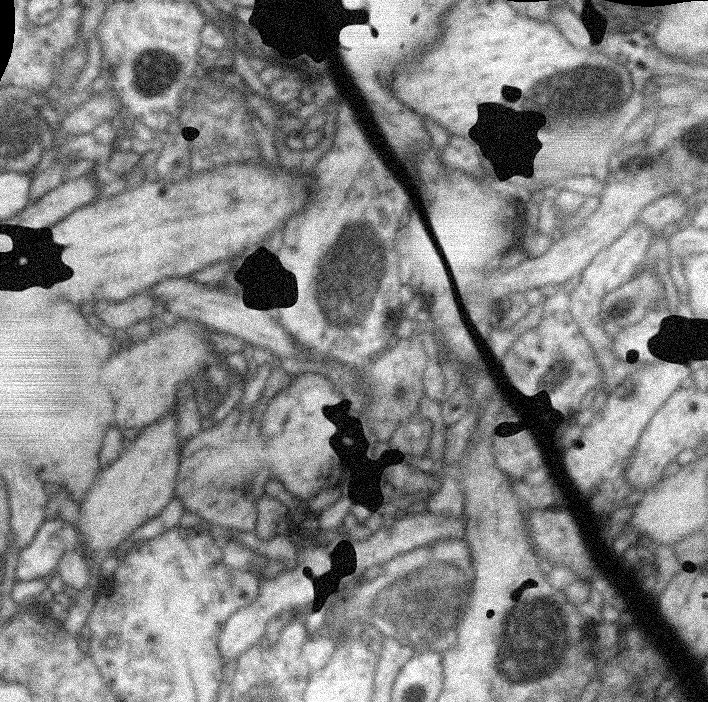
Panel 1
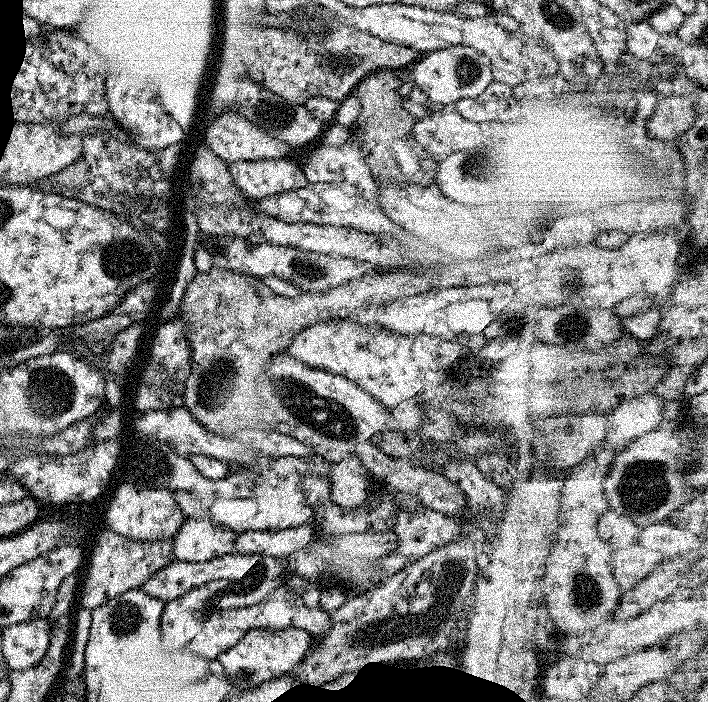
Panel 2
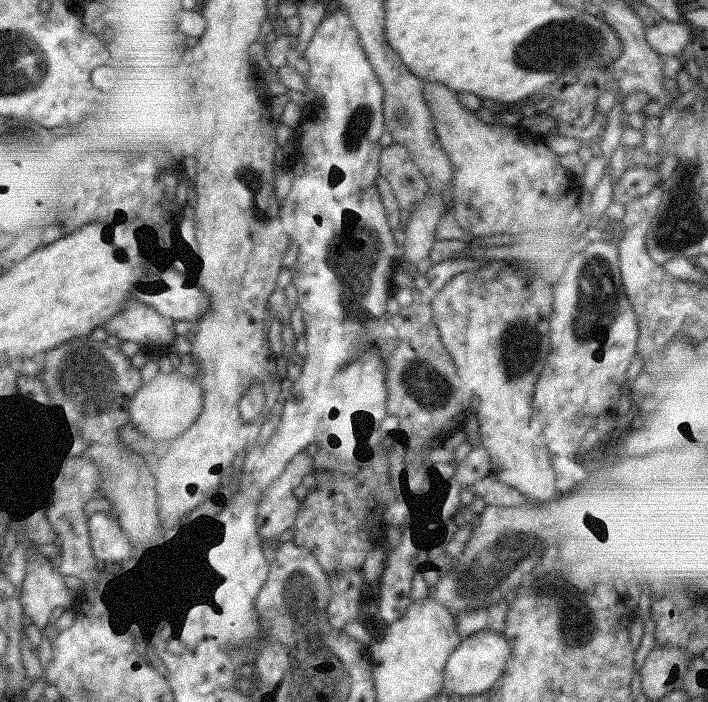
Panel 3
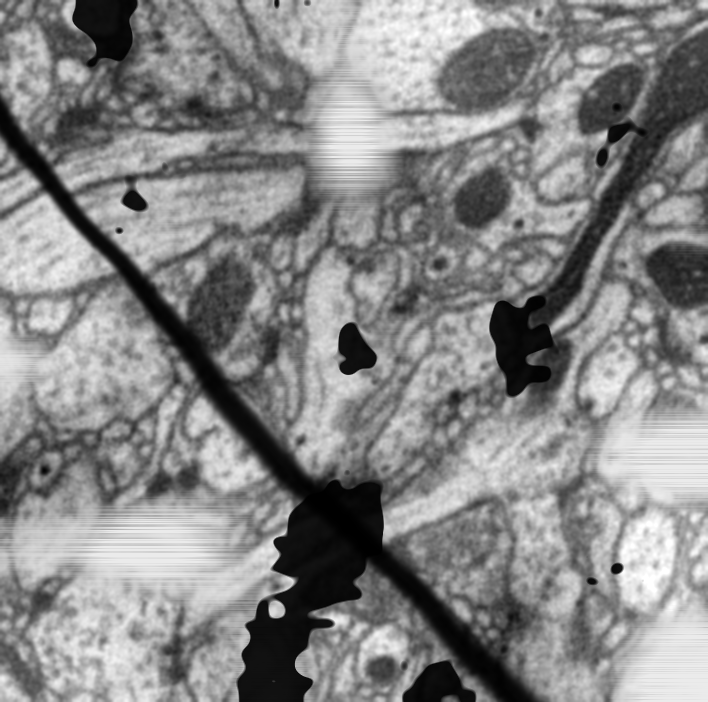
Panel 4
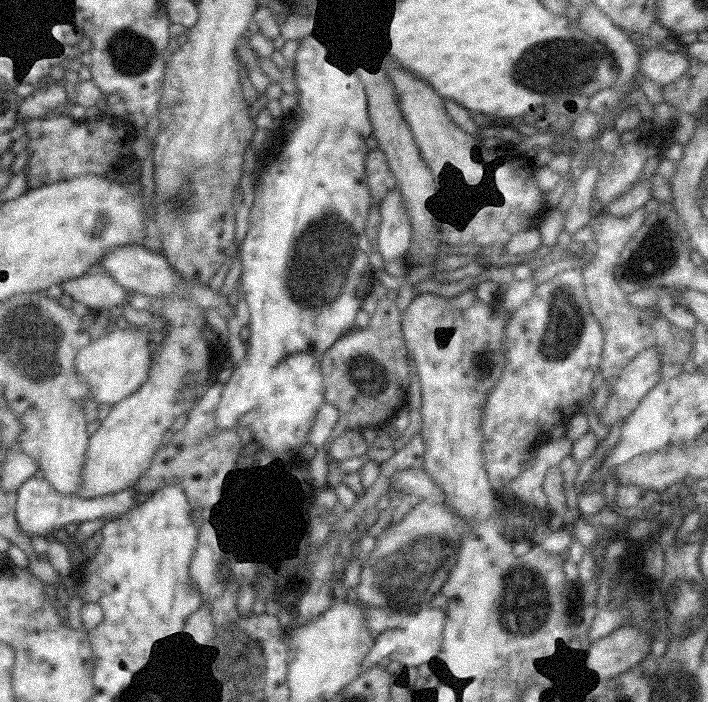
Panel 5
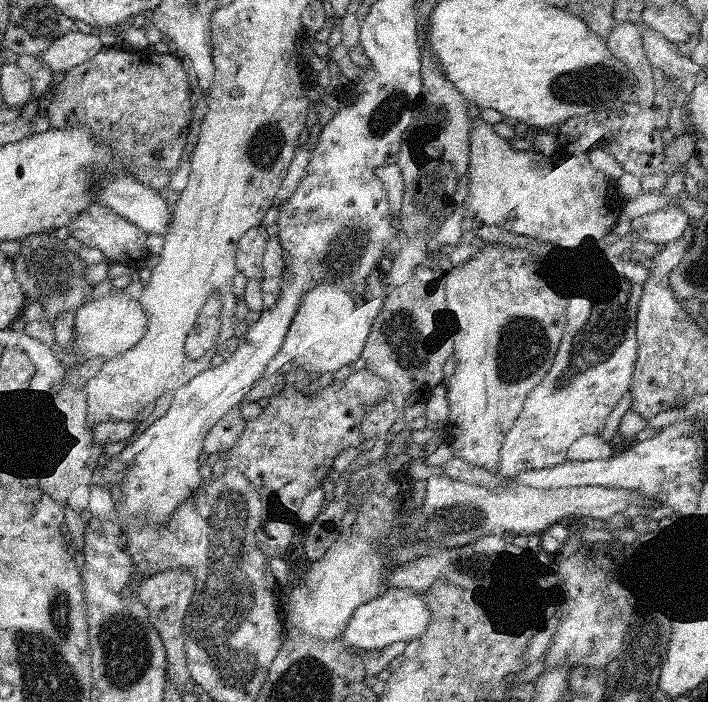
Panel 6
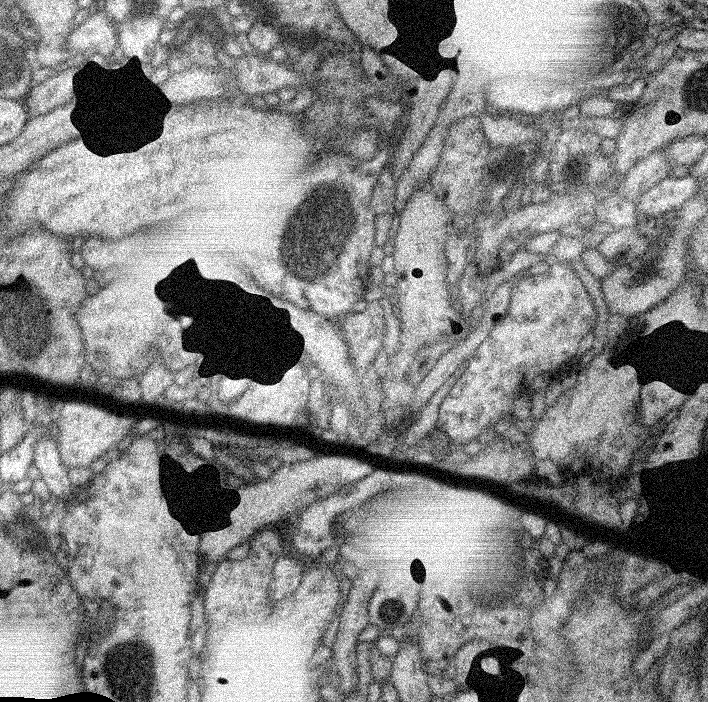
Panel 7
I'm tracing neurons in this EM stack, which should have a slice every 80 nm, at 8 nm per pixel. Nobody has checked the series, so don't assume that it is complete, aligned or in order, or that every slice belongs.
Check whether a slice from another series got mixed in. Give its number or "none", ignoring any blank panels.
2

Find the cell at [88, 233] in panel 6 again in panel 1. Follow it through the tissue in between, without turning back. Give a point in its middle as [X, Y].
[122, 315]

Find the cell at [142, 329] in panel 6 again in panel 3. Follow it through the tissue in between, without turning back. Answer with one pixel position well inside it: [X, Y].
[168, 405]

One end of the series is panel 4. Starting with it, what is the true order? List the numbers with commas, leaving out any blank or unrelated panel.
4, 7, 1, 5, 3, 6

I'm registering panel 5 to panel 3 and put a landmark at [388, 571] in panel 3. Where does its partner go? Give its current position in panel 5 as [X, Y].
[314, 557]

